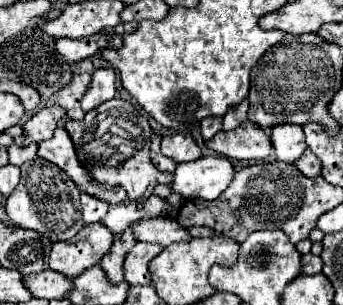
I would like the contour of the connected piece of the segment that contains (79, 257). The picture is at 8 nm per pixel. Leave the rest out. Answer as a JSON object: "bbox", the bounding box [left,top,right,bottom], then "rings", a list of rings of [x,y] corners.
{"bbox":[50,223,112,277],"rings":[[[102,223],[86,225],[70,241],[54,243],[50,251],[50,269],[66,277],[76,277],[100,263],[104,251],[112,245],[112,233]]]}

